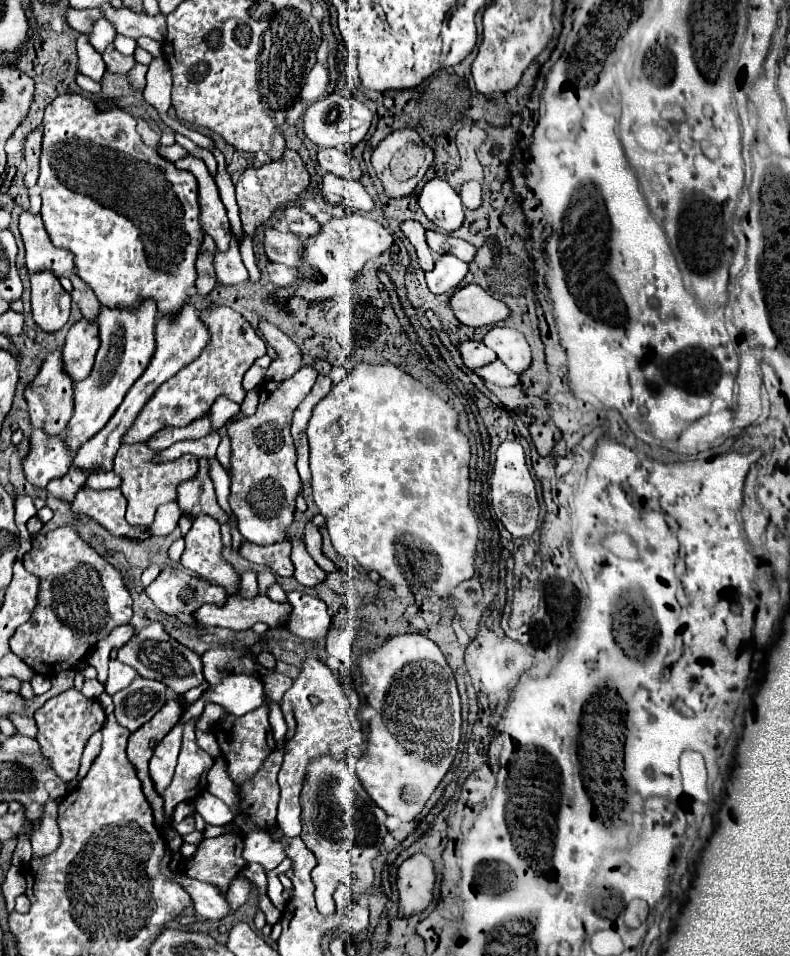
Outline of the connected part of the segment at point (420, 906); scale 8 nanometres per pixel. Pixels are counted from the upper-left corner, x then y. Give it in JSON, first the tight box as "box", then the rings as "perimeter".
{"box":[397,854,435,916],"perimeter":[[[415,854],[407,858],[397,870],[397,888],[401,914],[411,916],[425,910],[433,902],[435,886],[435,866],[433,860],[425,854]]]}

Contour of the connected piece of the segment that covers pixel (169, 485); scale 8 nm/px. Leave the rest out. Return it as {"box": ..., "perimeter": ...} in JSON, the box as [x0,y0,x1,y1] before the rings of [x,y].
{"box":[113,442,197,528],"perimeter":[[[145,442],[141,444],[121,444],[115,460],[113,460],[113,472],[121,478],[119,486],[123,496],[127,498],[127,522],[131,526],[143,526],[149,528],[155,520],[155,512],[161,504],[175,502],[175,492],[179,482],[189,480],[197,472],[197,456],[183,454],[177,460],[169,462],[155,462],[155,456],[159,452],[147,448]]]}

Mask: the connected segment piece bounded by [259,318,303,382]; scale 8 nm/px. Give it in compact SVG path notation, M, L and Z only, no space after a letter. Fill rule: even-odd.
M265 318L259 320L259 330L263 332L267 344L277 352L277 358L271 362L265 376L275 382L289 380L299 368L303 368L303 354L299 346L277 324Z

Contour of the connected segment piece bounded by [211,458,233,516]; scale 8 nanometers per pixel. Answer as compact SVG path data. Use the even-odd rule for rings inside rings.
M211 458L211 480L215 484L215 492L217 492L217 500L219 506L223 508L223 512L227 516L231 516L231 506L229 506L229 474L227 470L217 462L217 458Z

